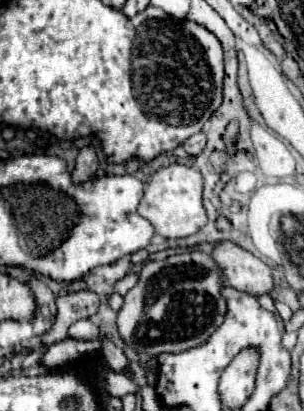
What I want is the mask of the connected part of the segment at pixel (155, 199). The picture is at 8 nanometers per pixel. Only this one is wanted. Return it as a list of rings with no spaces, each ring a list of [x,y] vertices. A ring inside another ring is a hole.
[[[173,163],[169,167],[159,169],[147,183],[145,195],[139,203],[139,215],[145,217],[161,237],[167,239],[189,237],[199,229],[203,229],[207,223],[207,215],[201,203],[201,193],[203,193],[201,173],[193,167]]]

